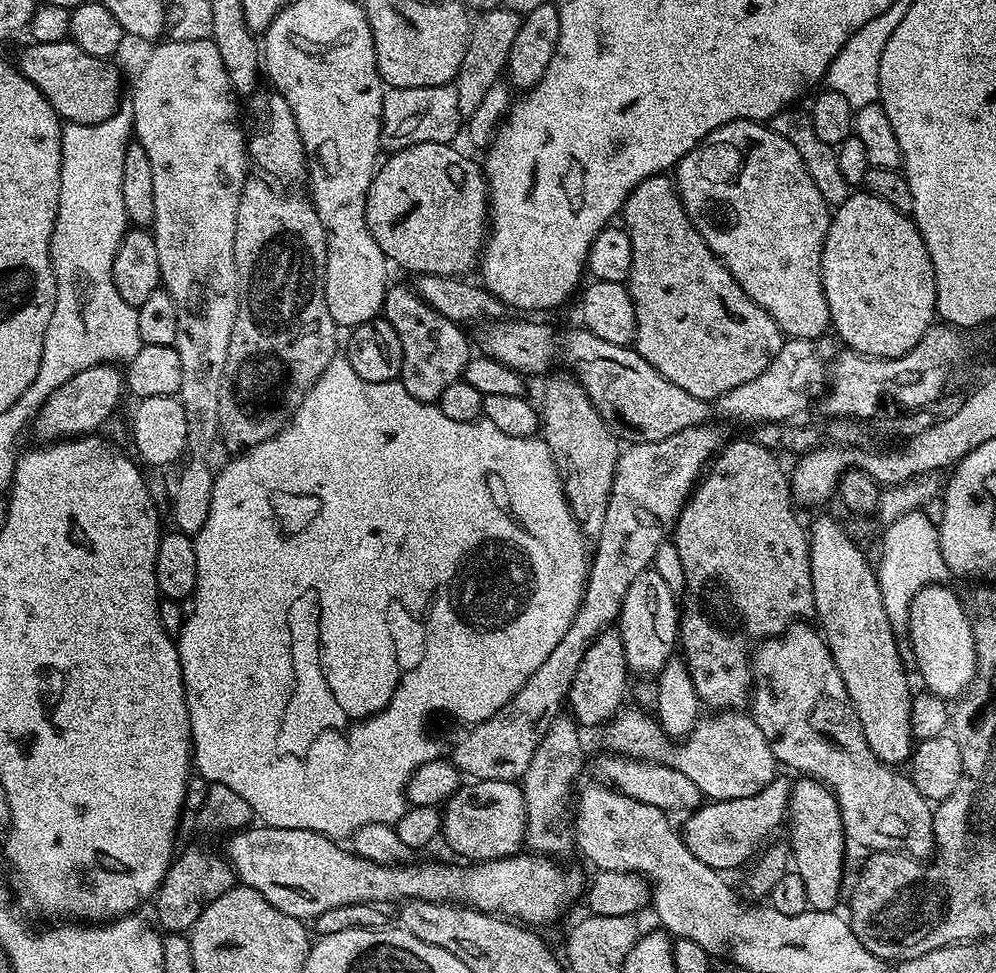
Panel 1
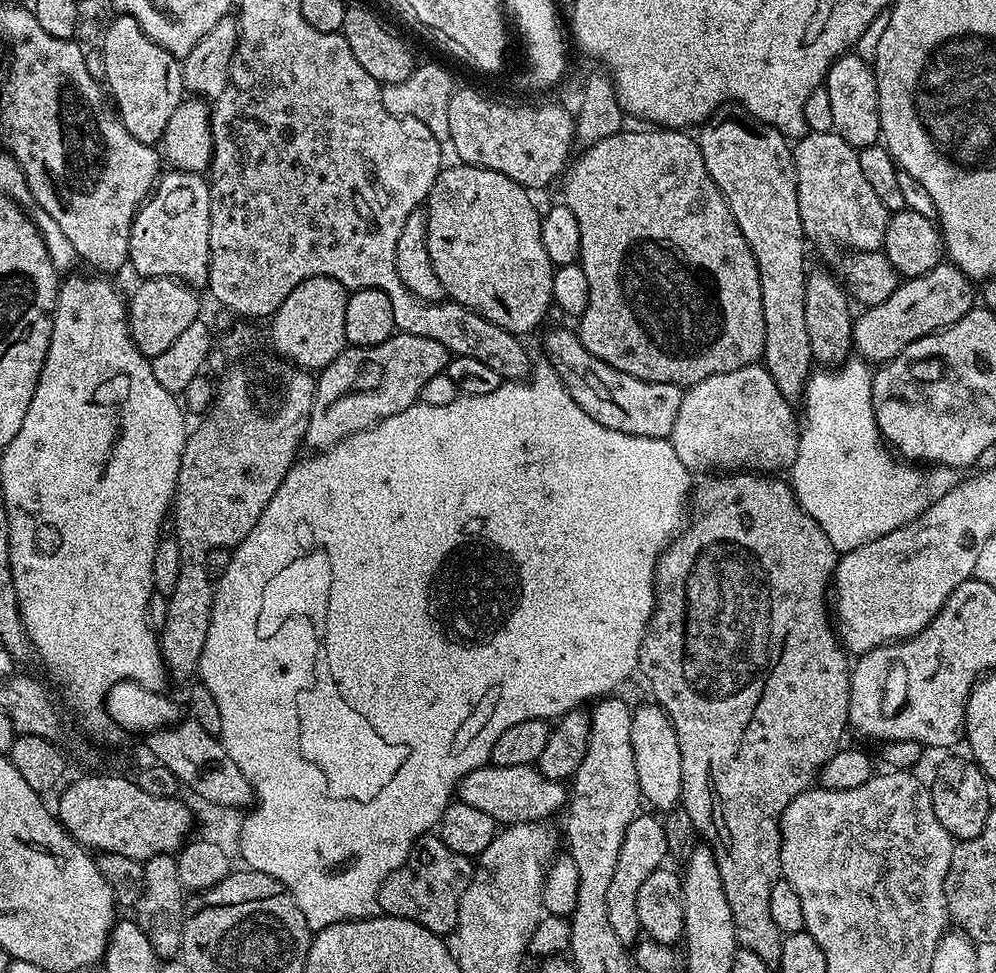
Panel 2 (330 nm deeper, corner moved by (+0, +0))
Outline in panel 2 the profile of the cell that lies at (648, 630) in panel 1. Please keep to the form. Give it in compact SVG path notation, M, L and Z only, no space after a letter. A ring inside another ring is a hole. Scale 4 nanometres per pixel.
M647 702L632 713L630 746L634 746L634 766L638 770L641 797L656 808L672 808L681 803L682 754L678 750L678 734L674 734L672 719L655 702Z

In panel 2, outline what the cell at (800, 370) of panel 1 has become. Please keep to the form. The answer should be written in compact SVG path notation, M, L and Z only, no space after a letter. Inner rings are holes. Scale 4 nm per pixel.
M941 262L926 274L905 279L886 302L865 307L861 311L864 313L855 317L852 334L855 351L869 365L887 364L914 342L948 328L967 314L974 307L972 287L970 277L951 262Z

